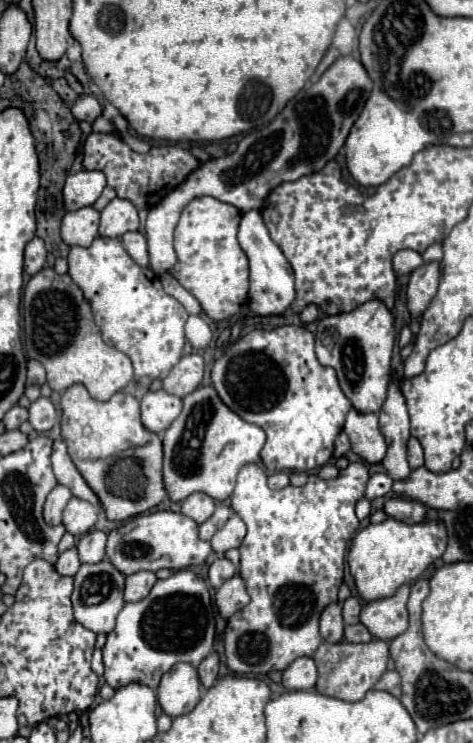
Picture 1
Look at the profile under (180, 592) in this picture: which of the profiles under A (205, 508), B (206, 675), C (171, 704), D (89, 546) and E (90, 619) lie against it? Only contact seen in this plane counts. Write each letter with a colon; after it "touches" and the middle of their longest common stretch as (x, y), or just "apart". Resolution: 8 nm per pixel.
A: apart
B: touches (205, 658)
C: touches (173, 665)
D: apart
E: touches (116, 619)

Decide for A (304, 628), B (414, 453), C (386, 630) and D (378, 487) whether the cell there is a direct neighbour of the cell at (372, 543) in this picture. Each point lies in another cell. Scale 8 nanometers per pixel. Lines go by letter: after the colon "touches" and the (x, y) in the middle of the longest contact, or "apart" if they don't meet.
A: touches (345, 562)
B: apart
C: touches (389, 596)
D: apart

